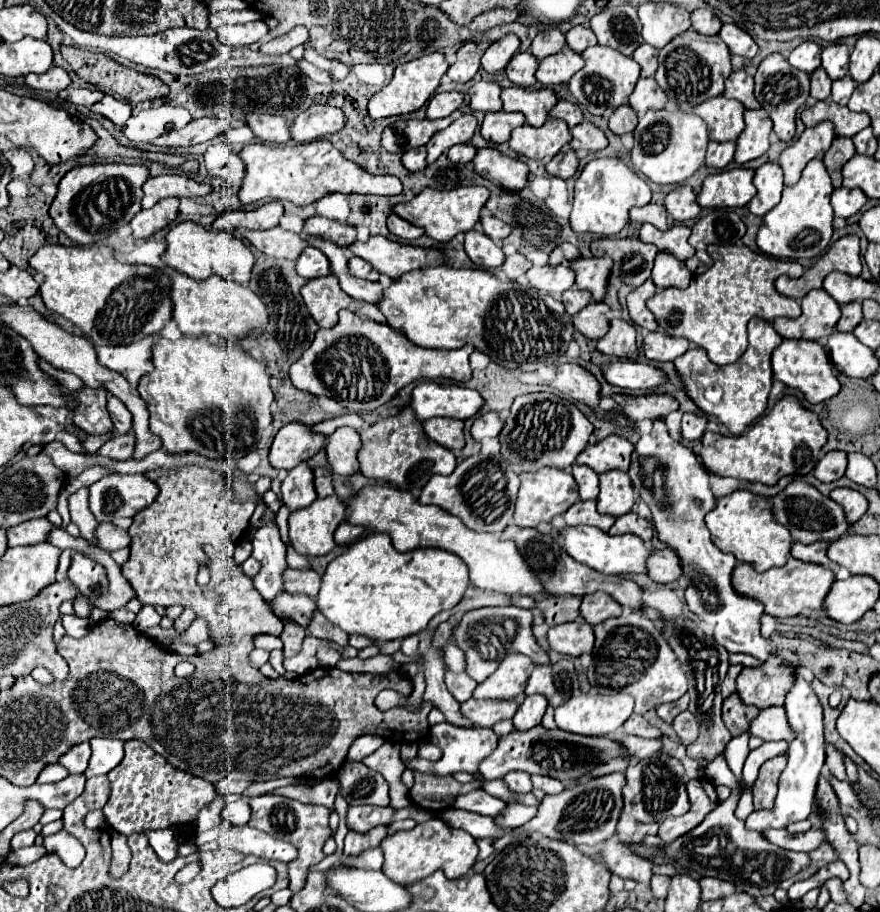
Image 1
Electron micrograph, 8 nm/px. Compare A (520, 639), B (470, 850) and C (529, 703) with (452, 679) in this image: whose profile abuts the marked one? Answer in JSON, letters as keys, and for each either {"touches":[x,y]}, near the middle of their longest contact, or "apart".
{"A":{"touches":[471,677]},"B":"apart","C":"apart"}

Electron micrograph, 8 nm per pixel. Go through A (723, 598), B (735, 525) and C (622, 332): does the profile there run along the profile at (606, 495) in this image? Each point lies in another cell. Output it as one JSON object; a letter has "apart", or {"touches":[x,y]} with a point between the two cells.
{"A":{"touches":[631,482]},"B":"apart","C":"apart"}

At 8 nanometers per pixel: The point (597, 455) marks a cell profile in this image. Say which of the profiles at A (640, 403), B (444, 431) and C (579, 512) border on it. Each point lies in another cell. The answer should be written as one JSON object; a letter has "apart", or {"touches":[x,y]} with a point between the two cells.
{"A":"apart","B":"apart","C":"apart"}

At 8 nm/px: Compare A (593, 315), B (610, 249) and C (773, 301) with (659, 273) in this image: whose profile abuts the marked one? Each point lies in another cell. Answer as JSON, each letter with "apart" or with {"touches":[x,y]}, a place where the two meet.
{"A":"apart","B":{"touches":[652,264]},"C":{"touches":[676,286]}}

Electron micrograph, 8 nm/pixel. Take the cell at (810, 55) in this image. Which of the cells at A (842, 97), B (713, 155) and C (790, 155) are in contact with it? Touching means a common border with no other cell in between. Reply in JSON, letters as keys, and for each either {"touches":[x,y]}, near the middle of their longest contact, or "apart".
{"A":"apart","B":"apart","C":"apart"}

